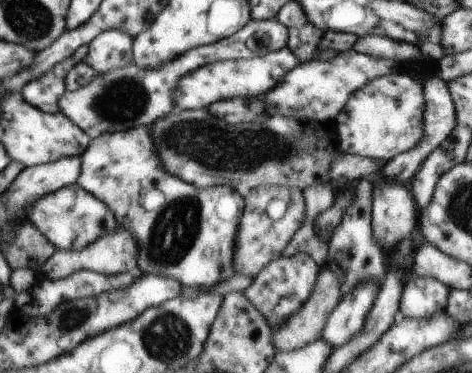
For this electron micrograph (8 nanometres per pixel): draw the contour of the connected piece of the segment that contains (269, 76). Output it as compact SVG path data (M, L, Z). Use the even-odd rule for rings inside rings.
M290 46L280 51L269 51L247 59L230 59L203 66L183 77L175 101L179 110L208 109L214 102L233 98L264 98L275 89L301 62Z

